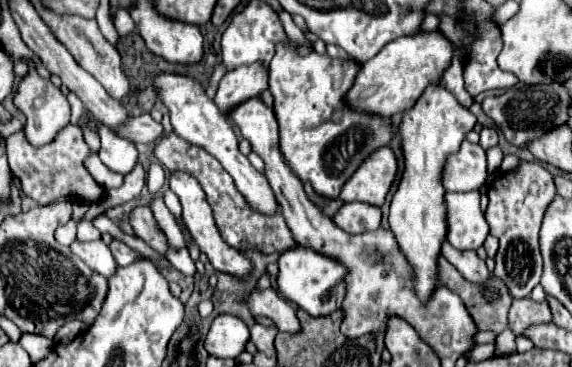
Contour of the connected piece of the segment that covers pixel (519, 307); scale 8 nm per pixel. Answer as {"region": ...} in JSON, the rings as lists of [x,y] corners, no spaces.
{"region":[[[524,298],[524,300],[512,302],[512,308],[508,312],[508,328],[514,334],[520,334],[528,326],[546,324],[546,322],[552,322],[552,314],[546,300],[534,302],[532,298]]]}

